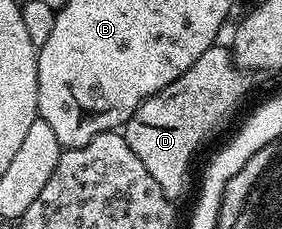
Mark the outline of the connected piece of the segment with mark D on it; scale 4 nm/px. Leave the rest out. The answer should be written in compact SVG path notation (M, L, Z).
M218 43L203 51L175 83L147 98L123 126L131 151L139 155L143 167L170 199L177 199L184 191L185 176L197 148L236 111L249 89L250 74L238 66L232 52L223 45Z

